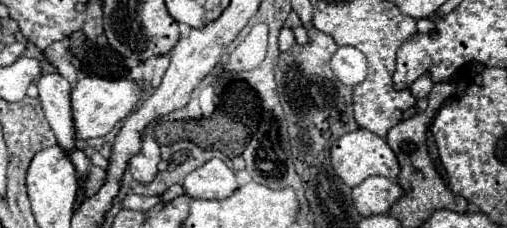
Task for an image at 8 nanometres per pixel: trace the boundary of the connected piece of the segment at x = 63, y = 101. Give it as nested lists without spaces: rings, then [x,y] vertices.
[[[41,74],[37,80],[39,88],[39,100],[45,112],[45,118],[55,132],[59,144],[71,154],[71,160],[77,168],[81,186],[79,186],[79,198],[83,198],[83,178],[89,170],[89,160],[83,150],[75,148],[75,130],[73,130],[73,118],[71,118],[71,84],[61,74]]]

